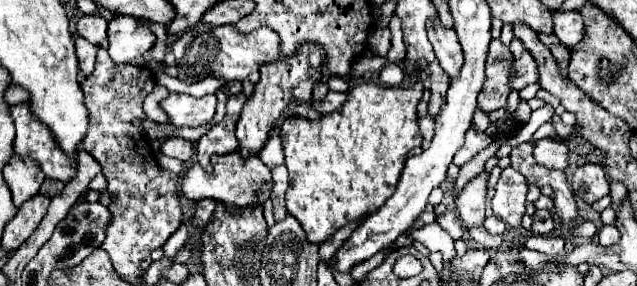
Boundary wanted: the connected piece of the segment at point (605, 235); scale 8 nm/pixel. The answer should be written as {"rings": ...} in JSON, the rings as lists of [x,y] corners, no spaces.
{"rings":[[[604,226],[598,232],[598,238],[600,238],[600,246],[612,246],[620,240],[620,232],[618,232],[616,226]]]}

